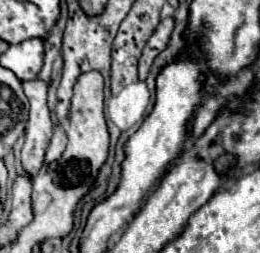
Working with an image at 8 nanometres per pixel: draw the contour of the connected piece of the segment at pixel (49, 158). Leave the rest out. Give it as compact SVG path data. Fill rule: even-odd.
M59 123L55 127L55 133L51 137L51 143L47 147L47 153L45 153L45 163L53 163L61 157L63 149L65 149L65 143L67 143L67 137L65 137L65 127Z

